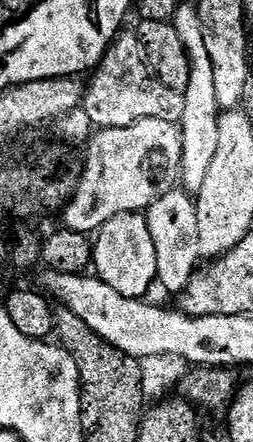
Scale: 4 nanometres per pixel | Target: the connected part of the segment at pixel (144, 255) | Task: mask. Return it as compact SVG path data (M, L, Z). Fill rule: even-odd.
M124 212L111 218L111 222L107 222L96 233L92 245L92 263L98 280L107 282L111 290L119 290L119 294L132 300L148 297L149 287L157 280L157 259L149 221L142 213Z

